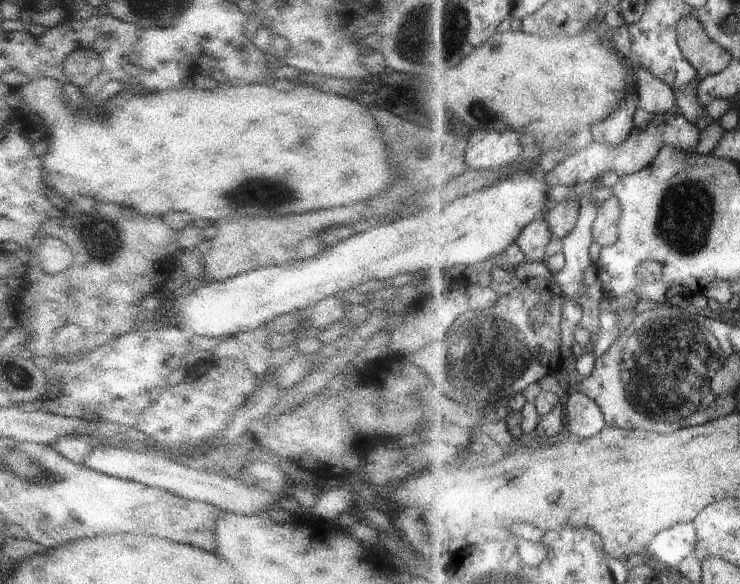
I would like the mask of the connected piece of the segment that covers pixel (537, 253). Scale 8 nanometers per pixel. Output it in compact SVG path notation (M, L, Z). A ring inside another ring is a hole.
M535 218L530 225L519 235L515 242L525 254L526 262L544 262L546 260L545 250L551 242L552 230L544 218Z

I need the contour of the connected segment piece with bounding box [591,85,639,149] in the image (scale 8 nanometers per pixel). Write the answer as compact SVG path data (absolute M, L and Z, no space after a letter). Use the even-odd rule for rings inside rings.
M634 85L626 100L609 119L592 126L594 140L601 144L605 143L605 146L613 149L625 144L635 128L633 120L635 120L635 112L638 108L638 97Z

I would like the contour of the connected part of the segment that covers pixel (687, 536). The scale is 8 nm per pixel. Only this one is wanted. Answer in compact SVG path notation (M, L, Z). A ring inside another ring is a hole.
M694 522L679 523L659 533L648 547L648 555L655 556L667 567L676 567L697 548L698 528Z

